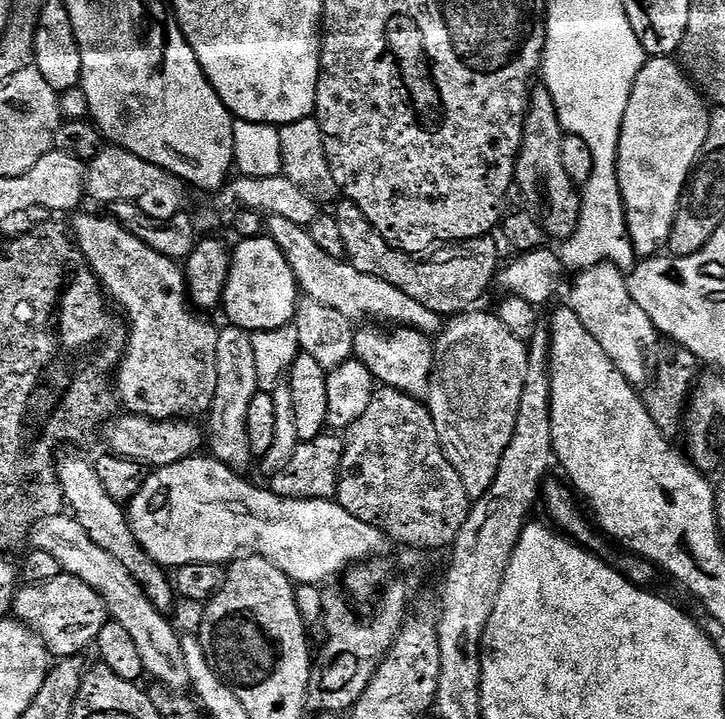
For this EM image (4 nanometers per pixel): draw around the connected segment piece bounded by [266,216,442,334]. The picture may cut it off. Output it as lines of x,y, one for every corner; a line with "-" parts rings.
277,216
271,217
267,222
267,235
280,247
282,254
286,254
286,262
290,262
290,270
294,270
297,285
305,297
338,310
338,314
353,322
385,320
388,323
385,325
388,326
407,326
429,334
441,331
442,317
437,312
426,310
422,302
414,302
414,298
410,298
410,294
402,294
398,286
390,286
390,282
382,278
362,274
347,259
326,254
322,246
318,246
315,235
305,225

